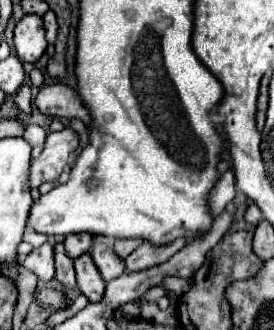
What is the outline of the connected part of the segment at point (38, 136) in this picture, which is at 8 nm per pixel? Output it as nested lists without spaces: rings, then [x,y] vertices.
[[[26,126],[24,130],[24,138],[28,138],[28,142],[32,144],[32,156],[38,158],[38,154],[42,152],[42,146],[46,142],[46,132],[40,126]]]

